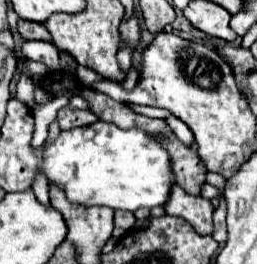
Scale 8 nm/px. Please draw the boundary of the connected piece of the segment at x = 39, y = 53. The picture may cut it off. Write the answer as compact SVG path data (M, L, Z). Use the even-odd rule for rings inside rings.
M23 41L21 53L33 61L41 61L49 67L49 71L61 71L59 67L59 49L51 41Z

